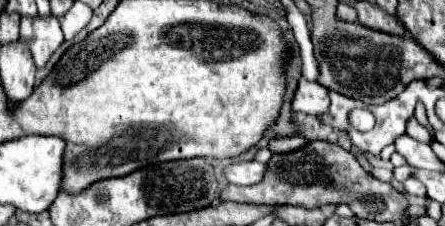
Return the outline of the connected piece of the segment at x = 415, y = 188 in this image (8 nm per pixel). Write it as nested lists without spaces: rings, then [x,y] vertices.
[[[414,177],[406,179],[406,183],[404,183],[404,191],[410,193],[410,195],[420,195],[420,197],[426,196],[426,187],[424,187],[418,179],[414,179]]]

